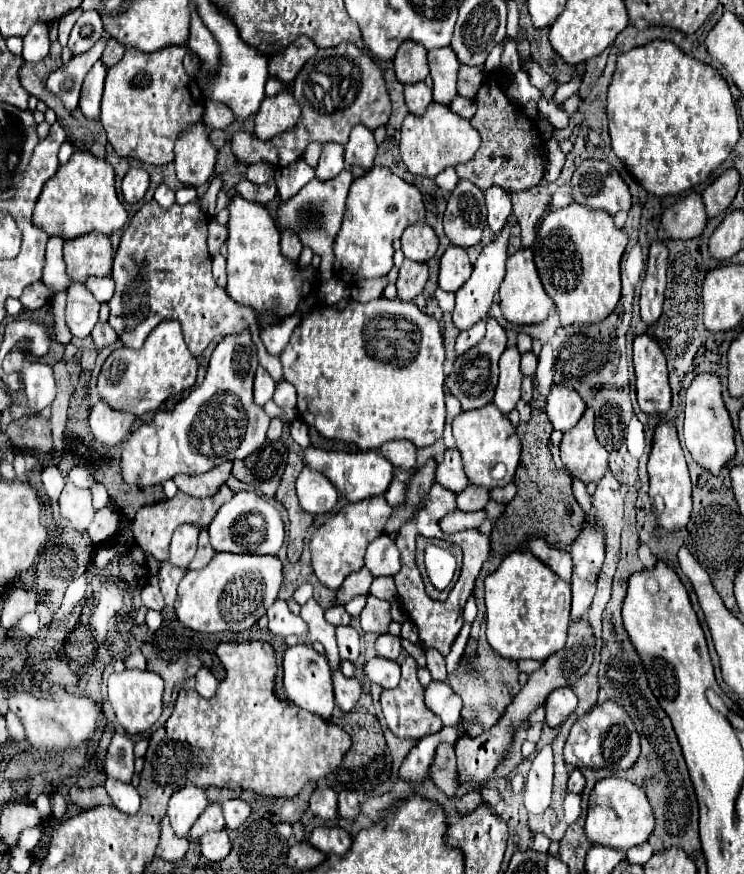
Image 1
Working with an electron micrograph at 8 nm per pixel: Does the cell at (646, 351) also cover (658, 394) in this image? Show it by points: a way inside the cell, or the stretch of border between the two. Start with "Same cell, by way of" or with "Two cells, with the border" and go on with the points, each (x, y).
Same cell, by way of (643, 374)

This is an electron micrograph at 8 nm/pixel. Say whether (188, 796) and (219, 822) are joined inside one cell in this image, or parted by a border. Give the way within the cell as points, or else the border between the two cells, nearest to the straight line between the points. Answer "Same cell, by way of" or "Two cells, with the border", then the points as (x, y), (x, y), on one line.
Two cells, with the border (189, 836), (191, 827), (196, 823), (196, 820), (199, 818), (199, 815), (201, 815), (201, 813), (208, 807), (208, 802)

